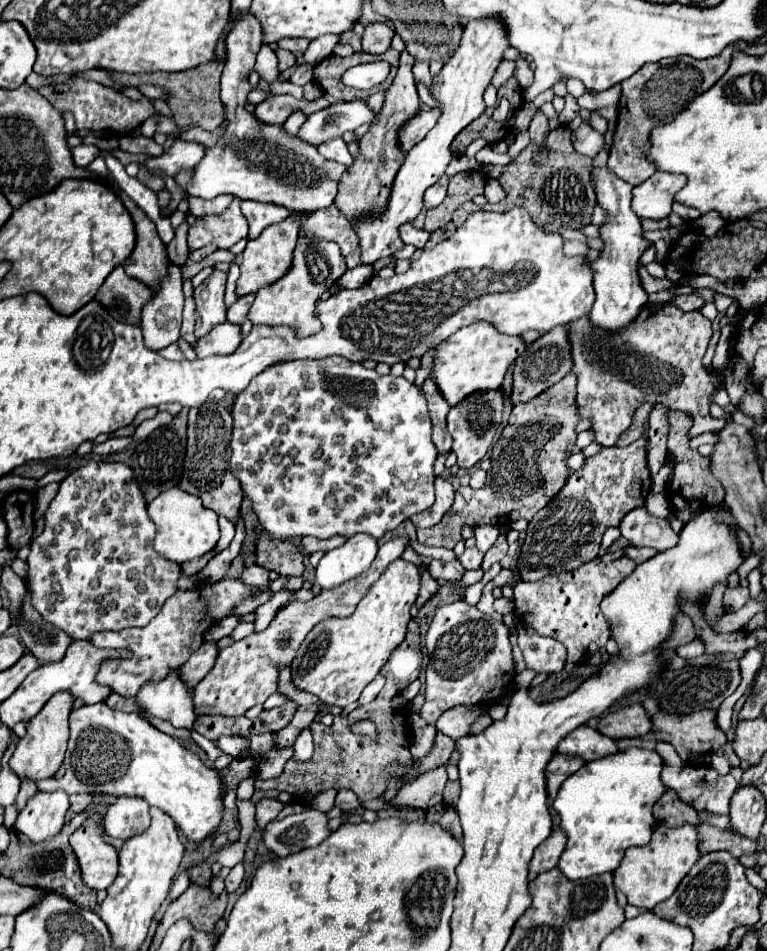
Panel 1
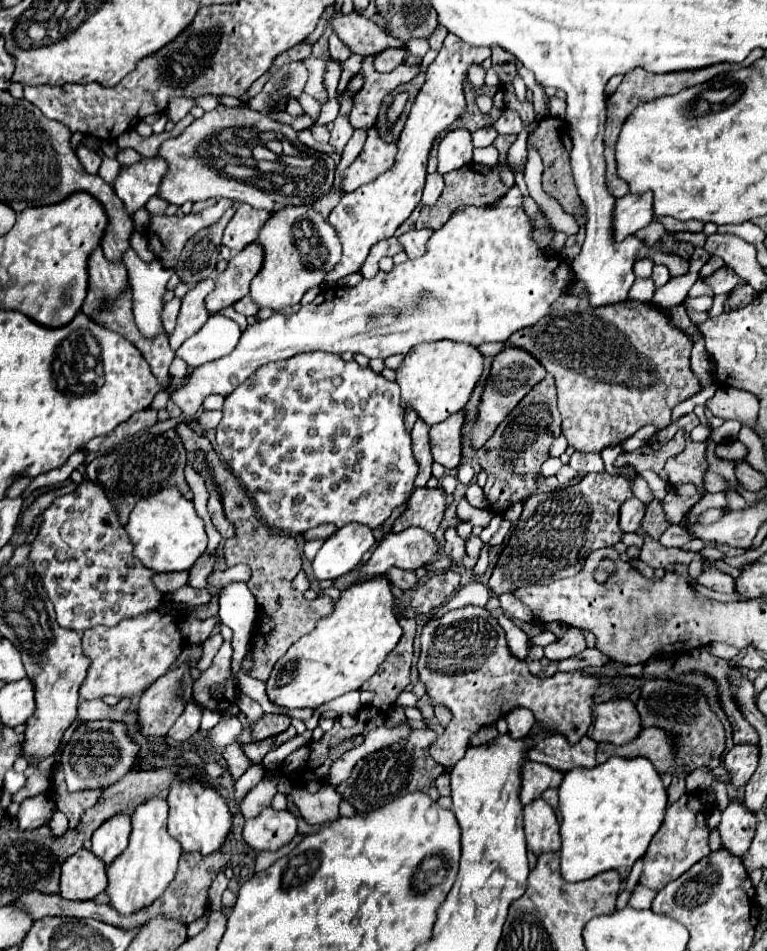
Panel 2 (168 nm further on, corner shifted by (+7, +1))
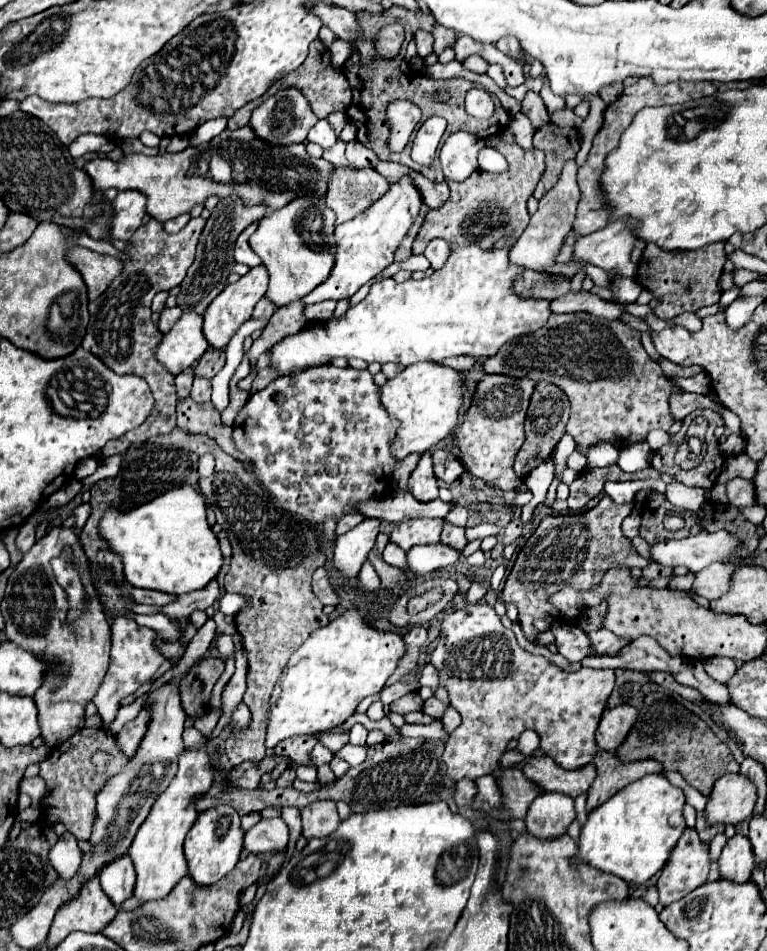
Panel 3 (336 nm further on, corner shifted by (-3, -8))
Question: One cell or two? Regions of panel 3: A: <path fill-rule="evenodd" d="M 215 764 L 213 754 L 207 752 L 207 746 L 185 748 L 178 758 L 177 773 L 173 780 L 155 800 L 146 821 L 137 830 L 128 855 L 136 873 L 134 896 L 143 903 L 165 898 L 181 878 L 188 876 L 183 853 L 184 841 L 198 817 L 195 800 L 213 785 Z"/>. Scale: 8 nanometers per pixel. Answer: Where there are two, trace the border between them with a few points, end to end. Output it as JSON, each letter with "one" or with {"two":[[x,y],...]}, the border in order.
{"A":"one"}

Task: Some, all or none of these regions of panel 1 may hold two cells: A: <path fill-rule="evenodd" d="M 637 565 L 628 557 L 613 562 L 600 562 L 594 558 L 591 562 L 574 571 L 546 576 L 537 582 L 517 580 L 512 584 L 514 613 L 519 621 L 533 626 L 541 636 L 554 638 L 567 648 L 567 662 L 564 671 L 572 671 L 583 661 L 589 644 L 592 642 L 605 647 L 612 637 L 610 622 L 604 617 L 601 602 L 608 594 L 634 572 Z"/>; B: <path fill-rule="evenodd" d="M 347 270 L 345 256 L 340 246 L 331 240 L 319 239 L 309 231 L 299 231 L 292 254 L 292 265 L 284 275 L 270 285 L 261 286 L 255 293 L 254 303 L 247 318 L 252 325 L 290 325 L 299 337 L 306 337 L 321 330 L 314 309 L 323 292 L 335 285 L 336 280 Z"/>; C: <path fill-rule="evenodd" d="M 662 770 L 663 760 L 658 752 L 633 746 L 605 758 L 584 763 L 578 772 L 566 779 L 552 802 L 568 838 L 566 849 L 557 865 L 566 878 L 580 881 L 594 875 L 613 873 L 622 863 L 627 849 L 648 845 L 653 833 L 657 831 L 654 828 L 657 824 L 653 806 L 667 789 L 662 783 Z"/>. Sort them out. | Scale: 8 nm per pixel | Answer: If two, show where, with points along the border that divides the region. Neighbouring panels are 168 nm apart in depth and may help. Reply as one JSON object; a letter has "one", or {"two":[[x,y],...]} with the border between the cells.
{"A":"one","B":"one","C":"one"}

